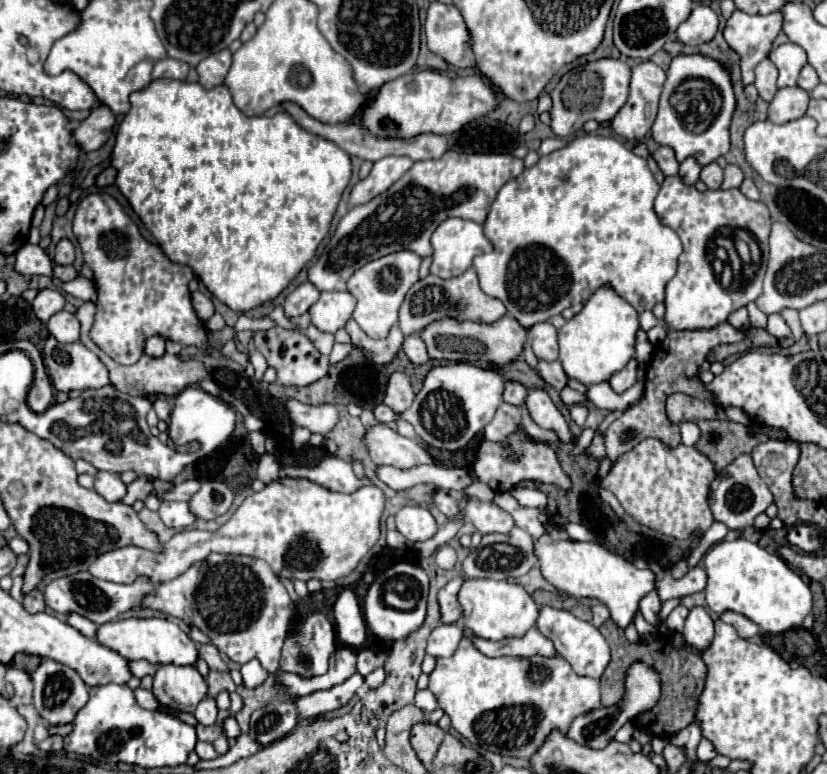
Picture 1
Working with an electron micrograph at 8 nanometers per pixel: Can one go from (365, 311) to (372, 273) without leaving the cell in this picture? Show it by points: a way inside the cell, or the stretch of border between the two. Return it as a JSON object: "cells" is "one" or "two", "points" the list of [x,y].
{"cells":"one","points":[[367,292]]}

